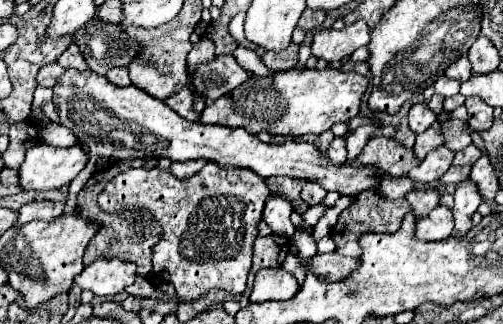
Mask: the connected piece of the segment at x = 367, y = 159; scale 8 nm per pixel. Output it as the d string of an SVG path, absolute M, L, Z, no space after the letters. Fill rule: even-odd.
M373 136L357 157L357 164L371 164L389 176L403 176L419 164L413 150L407 150L393 138Z

